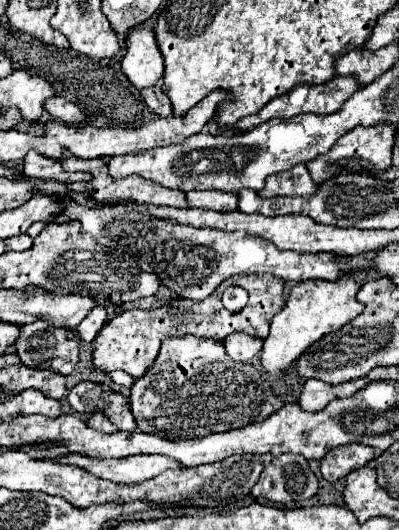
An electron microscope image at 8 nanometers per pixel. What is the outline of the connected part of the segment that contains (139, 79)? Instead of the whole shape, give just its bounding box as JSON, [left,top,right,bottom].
[122,28,164,90]

